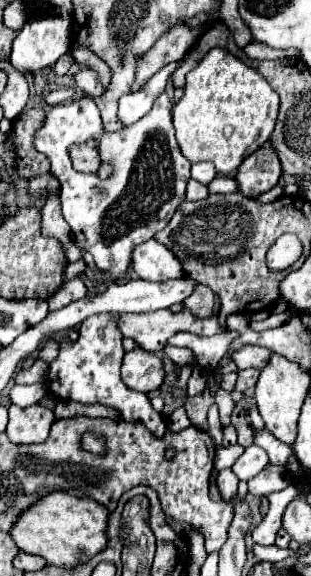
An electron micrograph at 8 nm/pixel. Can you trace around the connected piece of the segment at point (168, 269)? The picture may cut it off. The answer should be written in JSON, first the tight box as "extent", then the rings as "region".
{"extent":[132,238,182,282],"region":[[[150,238],[134,248],[132,268],[142,280],[164,282],[170,278],[182,278],[182,266],[174,254],[166,246],[162,246],[156,238]]]}

